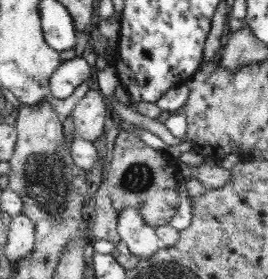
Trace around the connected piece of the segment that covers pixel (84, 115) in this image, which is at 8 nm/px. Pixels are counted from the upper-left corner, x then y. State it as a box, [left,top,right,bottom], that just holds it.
[72,91,107,142]

